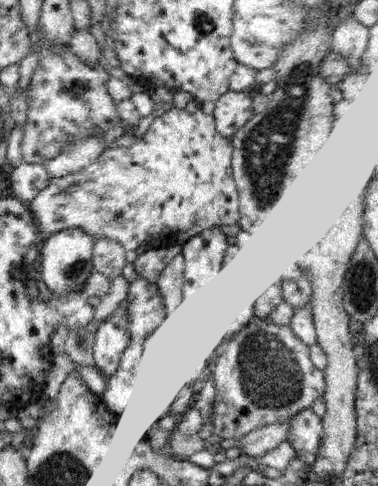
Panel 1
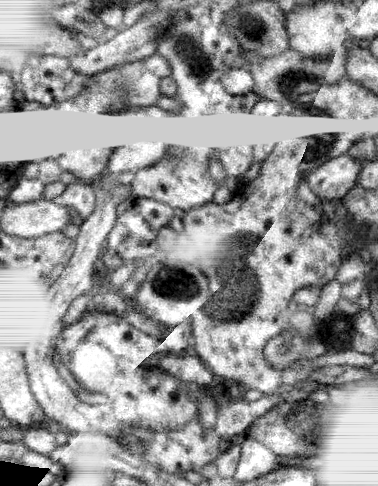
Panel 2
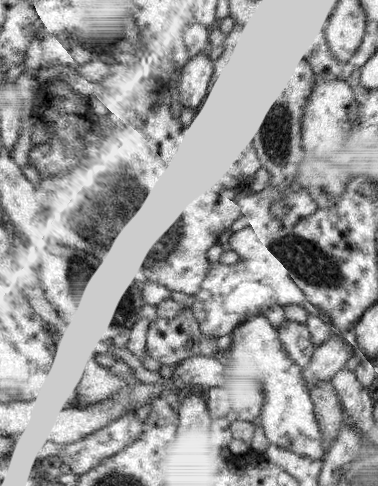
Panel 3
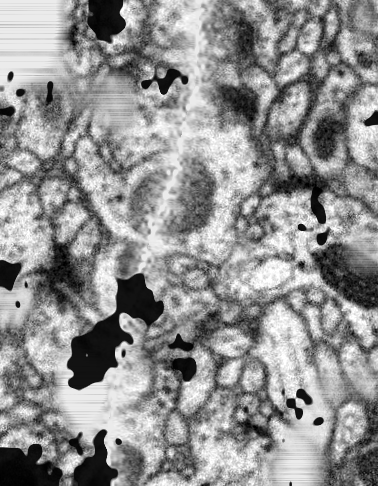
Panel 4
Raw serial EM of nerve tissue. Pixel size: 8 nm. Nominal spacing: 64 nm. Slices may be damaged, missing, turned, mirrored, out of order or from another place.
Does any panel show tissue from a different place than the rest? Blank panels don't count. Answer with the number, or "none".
none

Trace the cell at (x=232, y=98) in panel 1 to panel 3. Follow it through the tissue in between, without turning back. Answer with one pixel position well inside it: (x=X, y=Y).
(x=196, y=78)

